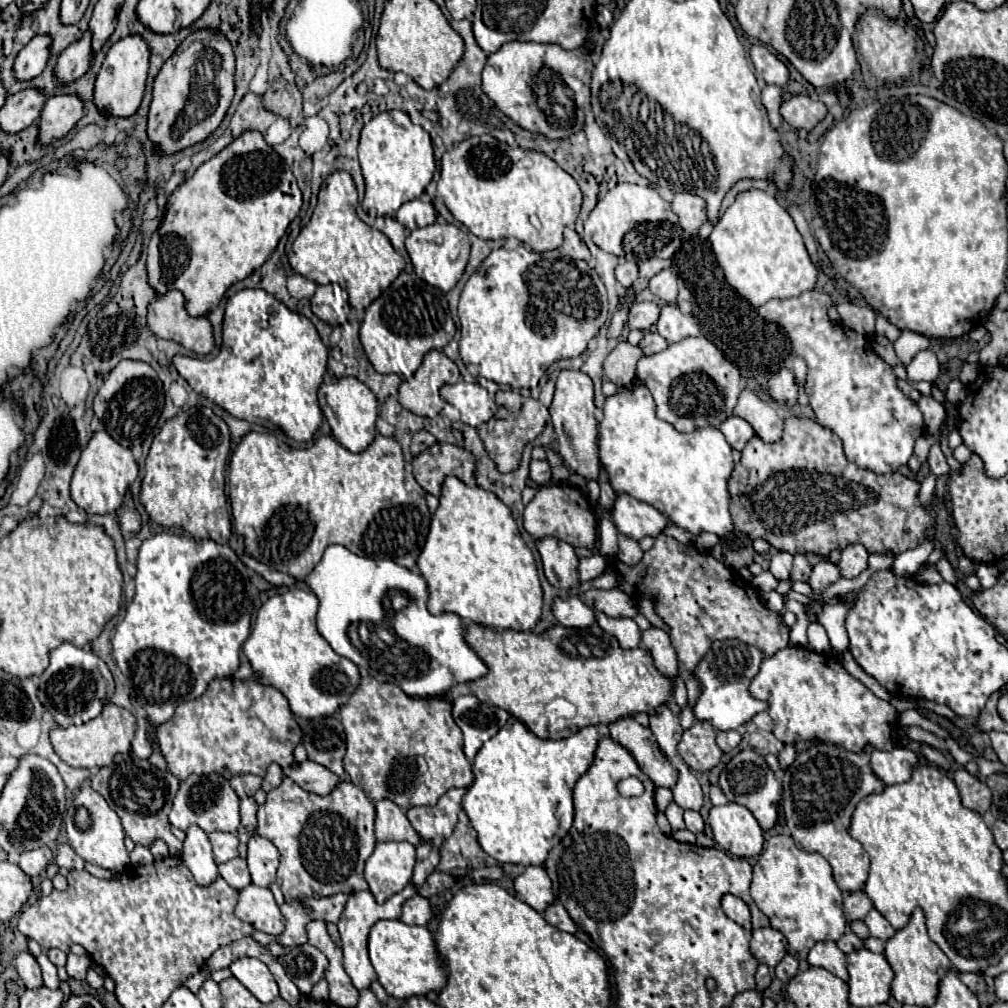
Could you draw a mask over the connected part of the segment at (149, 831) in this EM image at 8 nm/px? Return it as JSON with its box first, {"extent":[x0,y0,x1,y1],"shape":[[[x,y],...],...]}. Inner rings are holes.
{"extent":[92,755,182,857],"shape":[[[116,755],[112,765],[102,767],[92,779],[92,787],[118,813],[128,837],[134,843],[152,847],[152,843],[156,839],[162,839],[168,845],[170,855],[176,855],[176,857],[182,853],[182,841],[178,841],[172,835],[168,813],[172,809],[172,801],[178,791],[178,783],[180,781],[170,771],[160,771],[160,769],[152,767],[148,761],[134,759],[132,755]]]}

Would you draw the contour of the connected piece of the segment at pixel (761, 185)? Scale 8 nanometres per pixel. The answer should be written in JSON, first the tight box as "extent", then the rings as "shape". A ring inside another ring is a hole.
{"extent":[720,181,768,215],"shape":[[[738,181],[728,193],[726,193],[726,197],[724,197],[724,201],[722,201],[722,207],[720,207],[720,215],[734,203],[734,199],[742,193],[742,191],[748,191],[748,189],[768,189],[768,181]]]}

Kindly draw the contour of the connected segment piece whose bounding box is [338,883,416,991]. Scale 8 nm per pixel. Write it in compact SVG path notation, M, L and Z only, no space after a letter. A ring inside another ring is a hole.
M410 883L408 887L404 887L400 893L392 895L390 899L384 901L384 905L378 905L372 897L370 891L358 891L358 893L352 893L344 911L342 911L342 919L338 921L338 931L340 931L340 937L342 937L342 951L344 951L344 969L348 973L348 977L352 979L352 985L362 991L362 989L370 989L370 983L376 979L376 971L368 959L368 949L366 949L366 943L368 943L368 933L372 929L372 925L376 921L382 921L382 919L400 919L400 913L402 913L402 905L406 899L410 899L412 895L416 895L416 889L414 885Z

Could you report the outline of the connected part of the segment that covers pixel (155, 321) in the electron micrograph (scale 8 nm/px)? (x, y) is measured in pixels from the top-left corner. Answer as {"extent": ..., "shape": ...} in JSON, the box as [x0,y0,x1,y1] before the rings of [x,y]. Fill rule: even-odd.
{"extent":[148,291,216,355],"shape":[[[180,291],[158,295],[150,303],[148,327],[154,335],[176,341],[196,355],[208,355],[216,347],[210,321],[206,317],[190,317]]]}

